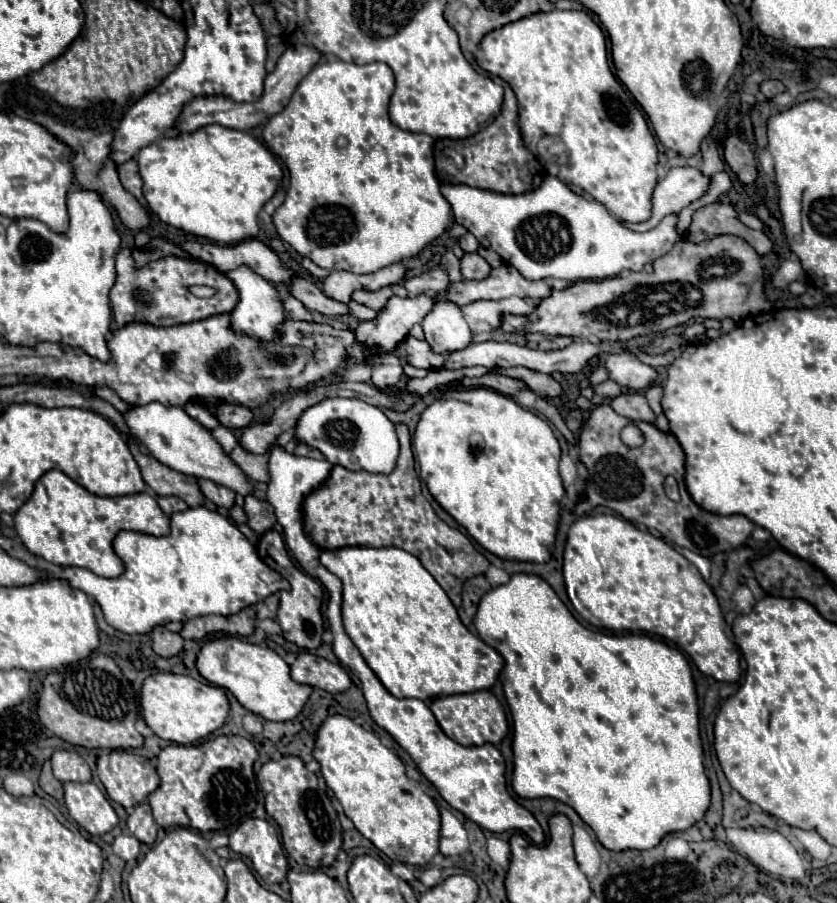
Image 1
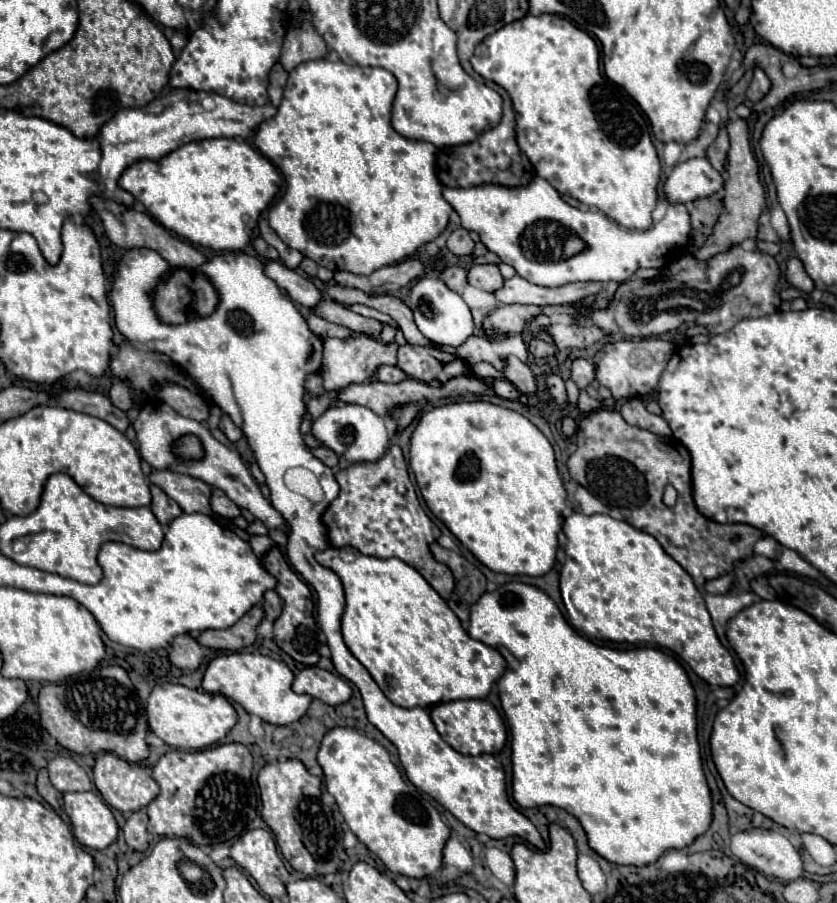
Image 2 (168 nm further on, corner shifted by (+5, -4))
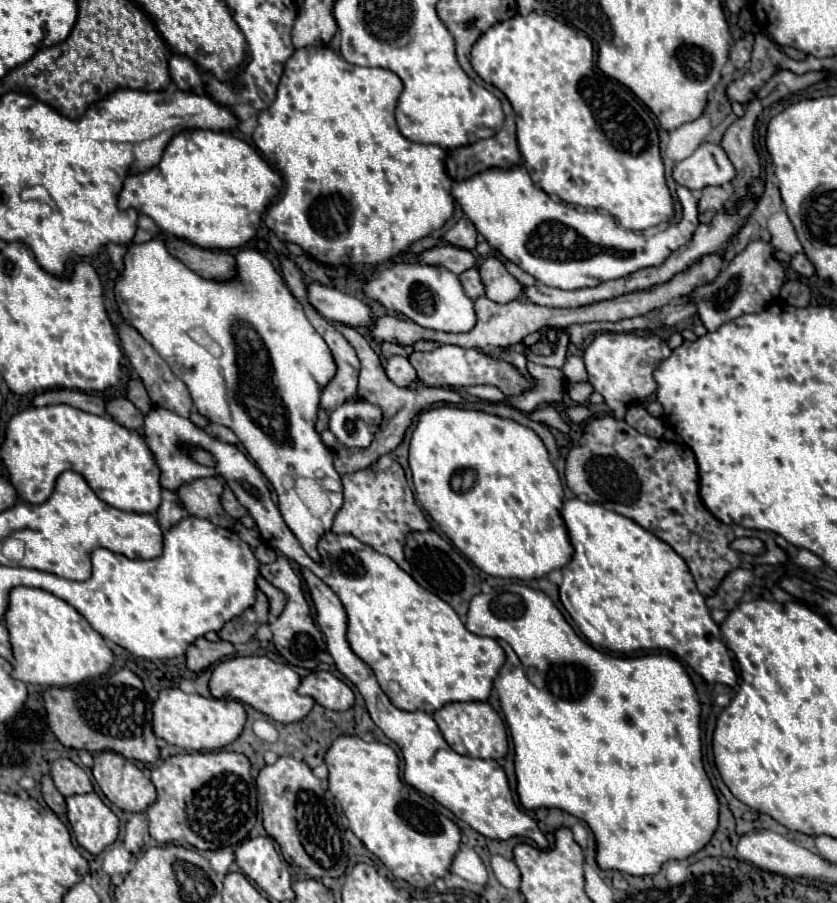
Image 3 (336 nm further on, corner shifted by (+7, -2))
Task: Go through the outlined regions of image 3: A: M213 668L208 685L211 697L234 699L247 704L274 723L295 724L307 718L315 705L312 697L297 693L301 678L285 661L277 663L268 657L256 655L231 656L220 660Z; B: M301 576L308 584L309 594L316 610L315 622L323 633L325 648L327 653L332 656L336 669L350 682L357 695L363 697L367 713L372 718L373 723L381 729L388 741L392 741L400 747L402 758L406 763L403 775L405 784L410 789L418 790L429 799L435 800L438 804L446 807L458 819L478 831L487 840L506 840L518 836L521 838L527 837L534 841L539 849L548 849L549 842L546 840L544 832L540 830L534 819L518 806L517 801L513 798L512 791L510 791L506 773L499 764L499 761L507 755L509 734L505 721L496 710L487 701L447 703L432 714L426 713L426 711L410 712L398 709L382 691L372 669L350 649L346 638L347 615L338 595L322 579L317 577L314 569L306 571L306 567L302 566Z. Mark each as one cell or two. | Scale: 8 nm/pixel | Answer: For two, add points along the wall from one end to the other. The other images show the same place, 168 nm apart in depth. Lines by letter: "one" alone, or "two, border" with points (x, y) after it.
A: one
B: two, border (432, 714), (439, 735), (458, 753), (498, 761)

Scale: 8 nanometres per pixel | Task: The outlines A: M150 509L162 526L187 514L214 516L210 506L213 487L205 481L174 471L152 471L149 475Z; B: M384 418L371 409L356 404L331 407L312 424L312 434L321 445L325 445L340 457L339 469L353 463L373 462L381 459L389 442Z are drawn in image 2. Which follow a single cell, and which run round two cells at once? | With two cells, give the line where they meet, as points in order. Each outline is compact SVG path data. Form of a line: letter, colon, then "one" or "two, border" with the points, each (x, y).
A: two, border (151, 483), (157, 484), (184, 512)
B: one

